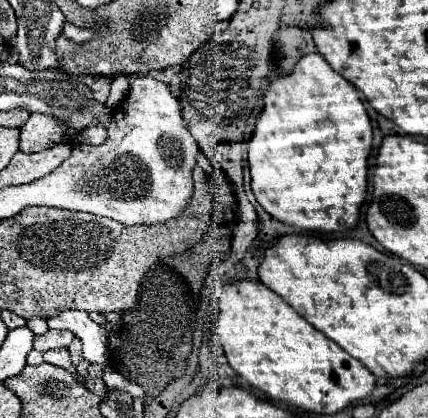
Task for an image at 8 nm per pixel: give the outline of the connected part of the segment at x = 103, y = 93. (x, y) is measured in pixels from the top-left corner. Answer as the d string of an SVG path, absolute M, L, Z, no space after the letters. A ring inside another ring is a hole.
M101 76L101 78L93 80L91 90L95 92L95 100L97 100L97 102L105 102L105 100L109 98L109 90L111 90L111 78Z

